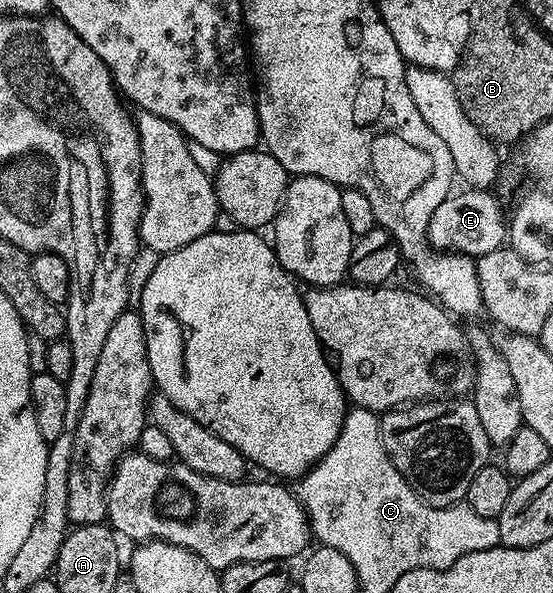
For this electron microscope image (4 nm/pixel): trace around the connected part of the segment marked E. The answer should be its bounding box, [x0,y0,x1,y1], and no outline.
[429,189,507,257]

